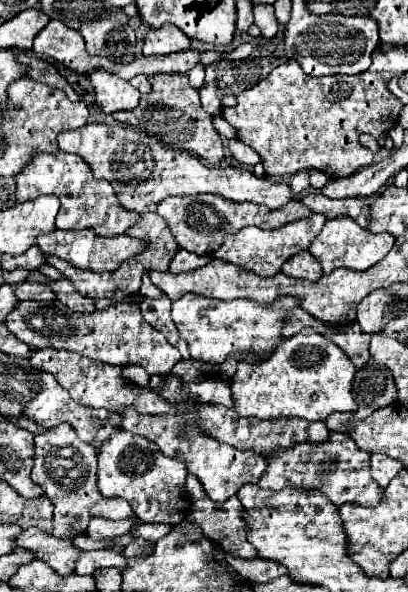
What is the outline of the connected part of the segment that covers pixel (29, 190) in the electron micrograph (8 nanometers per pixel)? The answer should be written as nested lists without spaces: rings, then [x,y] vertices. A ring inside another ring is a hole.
[[[64,151],[36,153],[16,177],[16,201],[34,201],[40,195],[56,195],[60,199],[56,229],[92,227],[98,235],[114,237],[118,233],[126,233],[132,225],[136,225],[136,221],[140,221],[140,213],[120,209],[112,185],[92,177],[92,169],[88,169],[88,163],[82,157],[68,155]]]

